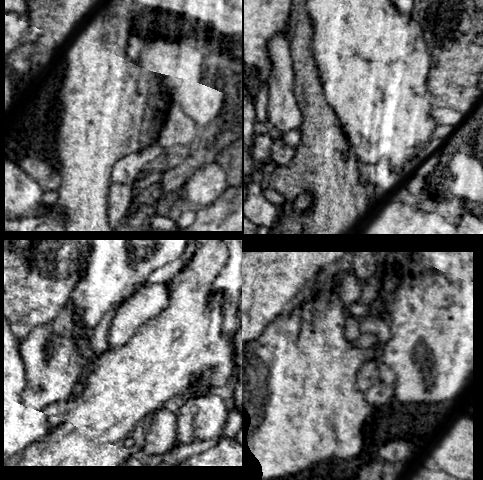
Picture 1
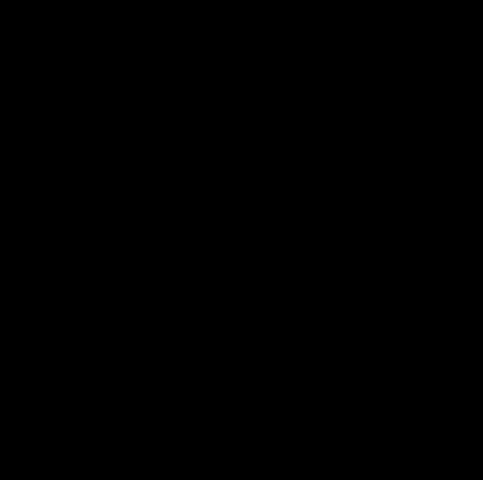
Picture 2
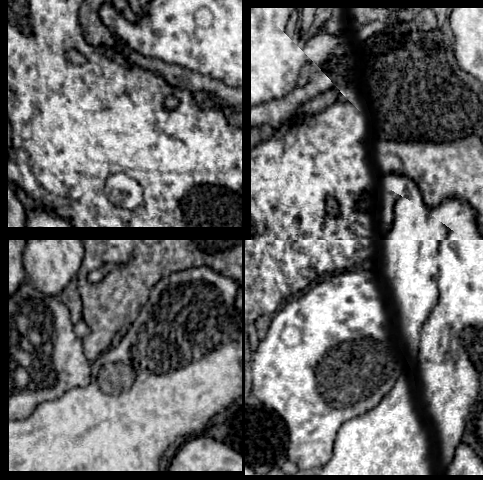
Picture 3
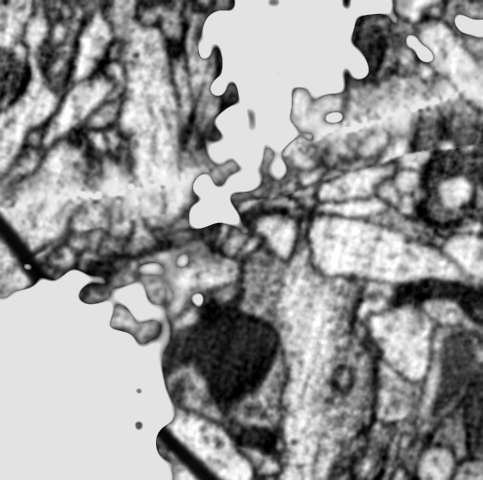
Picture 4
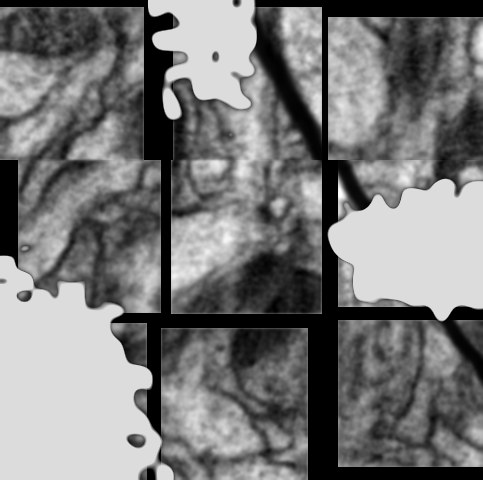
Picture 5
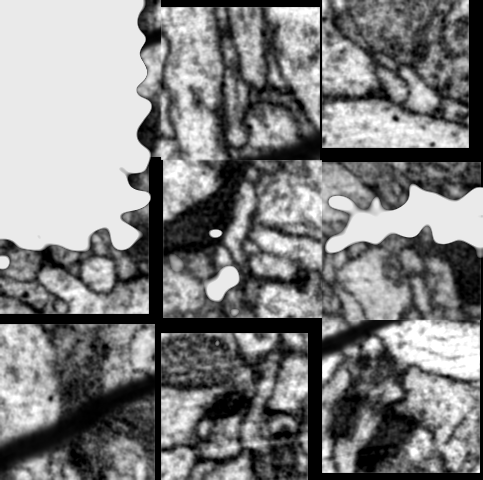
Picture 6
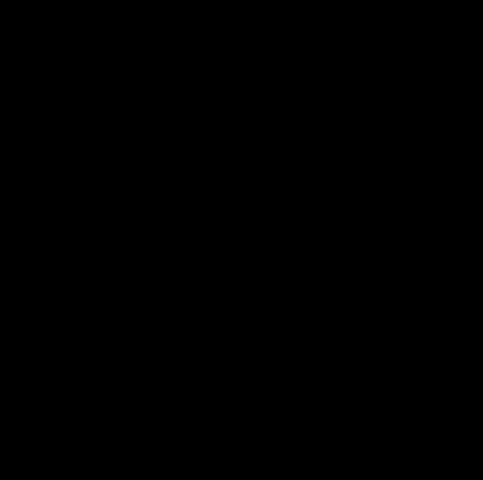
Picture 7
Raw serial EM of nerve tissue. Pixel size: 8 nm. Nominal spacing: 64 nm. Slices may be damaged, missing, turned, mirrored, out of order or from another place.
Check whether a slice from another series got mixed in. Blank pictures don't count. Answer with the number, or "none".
3

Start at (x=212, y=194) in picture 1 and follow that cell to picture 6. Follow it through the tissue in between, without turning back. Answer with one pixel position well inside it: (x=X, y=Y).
(x=100, y=274)

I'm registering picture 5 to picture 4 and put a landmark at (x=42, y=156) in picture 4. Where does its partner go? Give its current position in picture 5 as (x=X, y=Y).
(x=101, y=115)

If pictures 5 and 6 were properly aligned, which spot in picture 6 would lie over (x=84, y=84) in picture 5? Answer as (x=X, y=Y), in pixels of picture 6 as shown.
(x=220, y=419)

